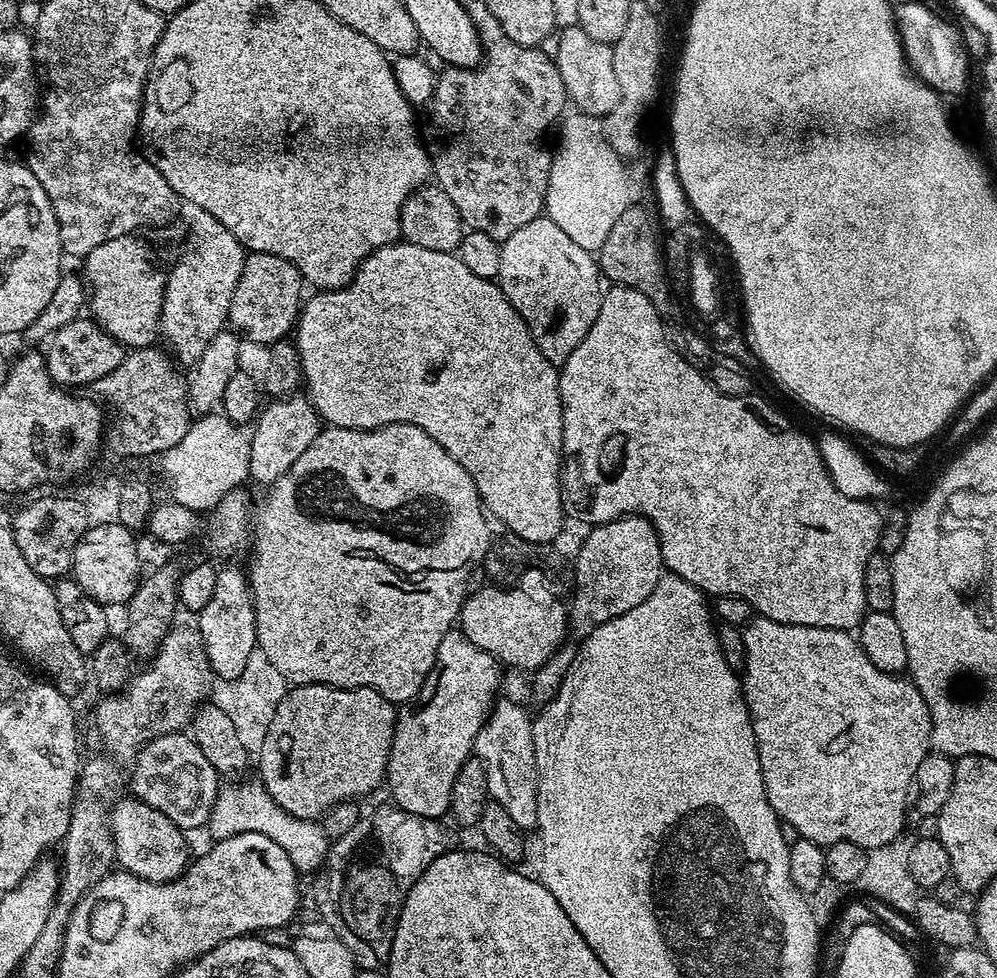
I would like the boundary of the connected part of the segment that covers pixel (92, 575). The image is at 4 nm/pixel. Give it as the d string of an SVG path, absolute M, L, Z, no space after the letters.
M109 522L109 524L93 523L74 550L72 571L70 573L71 579L76 580L78 586L82 586L82 590L86 590L86 594L90 594L90 598L94 598L99 604L105 606L111 606L111 604L127 605L129 598L134 594L137 584L142 579L140 552L136 549L136 540L137 537L134 533L126 530L126 526L121 524L115 522Z

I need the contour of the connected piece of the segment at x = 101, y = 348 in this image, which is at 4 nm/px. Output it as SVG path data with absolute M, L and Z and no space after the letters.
M77 318L62 326L47 341L46 363L52 381L69 390L79 389L79 384L91 386L98 378L106 378L122 362L126 354L123 344L119 344L95 319Z

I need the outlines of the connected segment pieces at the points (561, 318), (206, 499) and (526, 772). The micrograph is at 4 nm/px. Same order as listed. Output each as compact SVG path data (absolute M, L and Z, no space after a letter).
M541 214L534 218L534 222L526 222L526 226L514 230L514 234L510 234L510 238L501 243L500 253L502 259L498 265L496 280L502 294L506 294L510 306L514 306L514 310L518 310L518 314L526 322L538 350L546 354L550 363L563 366L566 358L570 358L570 354L578 350L578 342L582 342L582 338L590 334L594 318L598 318L602 273L597 257L591 252L582 250L582 246L572 241L547 214Z
M222 412L205 413L197 417L177 446L172 446L160 458L162 470L170 482L173 503L202 514L215 508L217 502L227 493L239 489L243 485L241 483L249 479L250 443L253 441L253 430L253 425L239 425L229 420Z
M497 699L488 720L476 739L475 759L486 766L488 795L523 830L536 828L538 822L538 766L532 726L534 720L520 704Z

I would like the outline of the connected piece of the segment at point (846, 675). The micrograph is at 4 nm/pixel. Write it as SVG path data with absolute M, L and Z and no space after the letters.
M757 615L748 621L743 629L746 662L742 669L742 687L744 701L754 726L754 738L758 746L758 758L762 770L762 782L766 786L766 798L781 820L790 822L796 827L802 839L827 846L834 842L854 842L854 846L866 849L895 844L905 831L904 819L910 816L910 800L908 795L914 792L914 781L918 774L918 766L922 758L926 758L932 748L932 719L926 706L926 698L918 690L911 679L900 674L883 672L866 658L859 639L851 631L843 632L833 628L815 628L814 626L794 626L774 622L770 618Z

